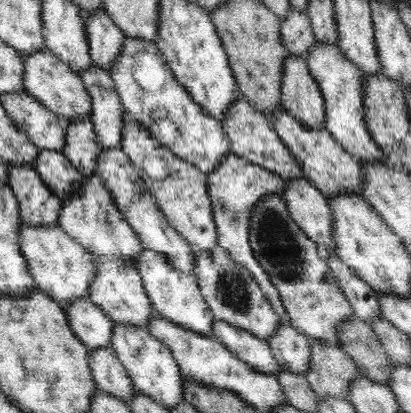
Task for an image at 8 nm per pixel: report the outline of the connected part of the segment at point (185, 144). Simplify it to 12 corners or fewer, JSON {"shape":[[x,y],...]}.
{"shape":[[124,35],[109,73],[124,110],[207,175],[233,153],[222,123],[154,41]]}

